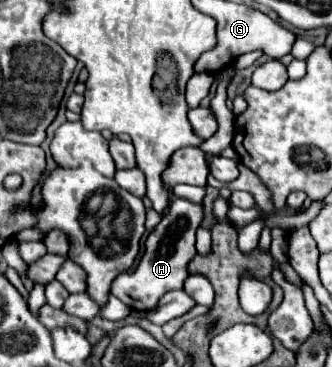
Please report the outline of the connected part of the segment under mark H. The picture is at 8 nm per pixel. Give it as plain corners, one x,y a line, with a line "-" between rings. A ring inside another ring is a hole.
172,197
172,203
158,223
158,227
146,239
146,251
134,271
126,271
116,277
112,283
112,295
118,297
124,305
136,311
150,311
158,305
160,297
172,289
182,289
188,277
186,265
196,255
194,235
204,219
204,207
180,197

